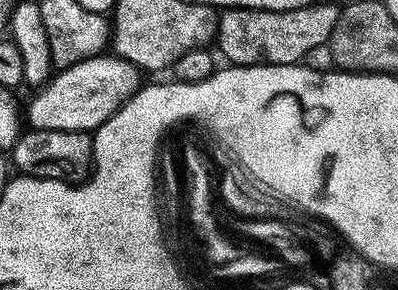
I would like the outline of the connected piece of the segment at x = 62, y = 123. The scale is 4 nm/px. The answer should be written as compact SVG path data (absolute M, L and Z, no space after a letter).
M112 53L92 55L75 65L60 68L52 78L34 90L37 92L29 99L28 126L35 131L92 133L102 127L137 92L142 83L142 72L133 63Z

